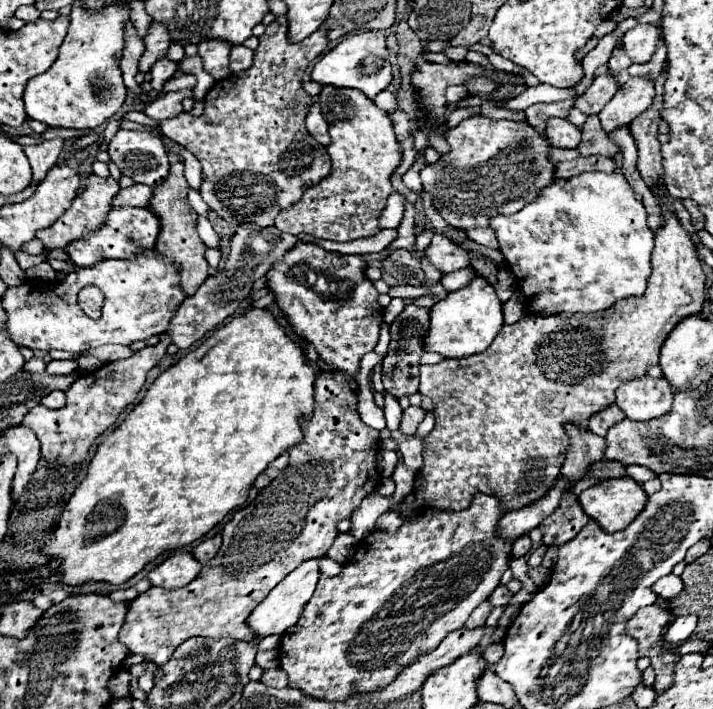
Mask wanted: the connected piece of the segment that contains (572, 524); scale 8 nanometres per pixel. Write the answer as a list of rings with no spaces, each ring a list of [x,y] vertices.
[[[563,494],[559,508],[541,522],[543,544],[547,546],[561,546],[577,536],[577,532],[589,522],[589,516],[581,510],[577,496]]]

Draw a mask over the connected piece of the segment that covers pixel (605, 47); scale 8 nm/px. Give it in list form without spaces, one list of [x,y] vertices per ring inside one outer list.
[[[629,16],[629,18],[625,18],[613,32],[609,32],[605,38],[601,38],[599,44],[597,44],[585,58],[583,58],[583,64],[585,64],[585,76],[583,76],[583,80],[575,86],[575,88],[577,88],[577,94],[583,94],[583,92],[591,86],[591,82],[593,82],[593,74],[595,74],[597,66],[609,62],[611,52],[613,52],[617,40],[619,40],[629,28],[633,28],[635,24],[639,24],[637,16]]]

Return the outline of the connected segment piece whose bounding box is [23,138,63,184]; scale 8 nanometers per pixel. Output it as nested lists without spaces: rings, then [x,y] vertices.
[[[53,138],[53,140],[43,140],[35,146],[23,146],[25,156],[31,162],[33,168],[33,184],[39,184],[49,168],[57,162],[57,156],[63,148],[63,138]]]

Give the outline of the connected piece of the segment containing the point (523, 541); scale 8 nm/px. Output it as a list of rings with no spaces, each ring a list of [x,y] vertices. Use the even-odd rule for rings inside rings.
[[[523,534],[523,536],[519,536],[519,538],[513,542],[511,558],[517,558],[517,556],[525,556],[525,554],[529,554],[531,546],[533,546],[533,542],[531,542],[529,534]]]

